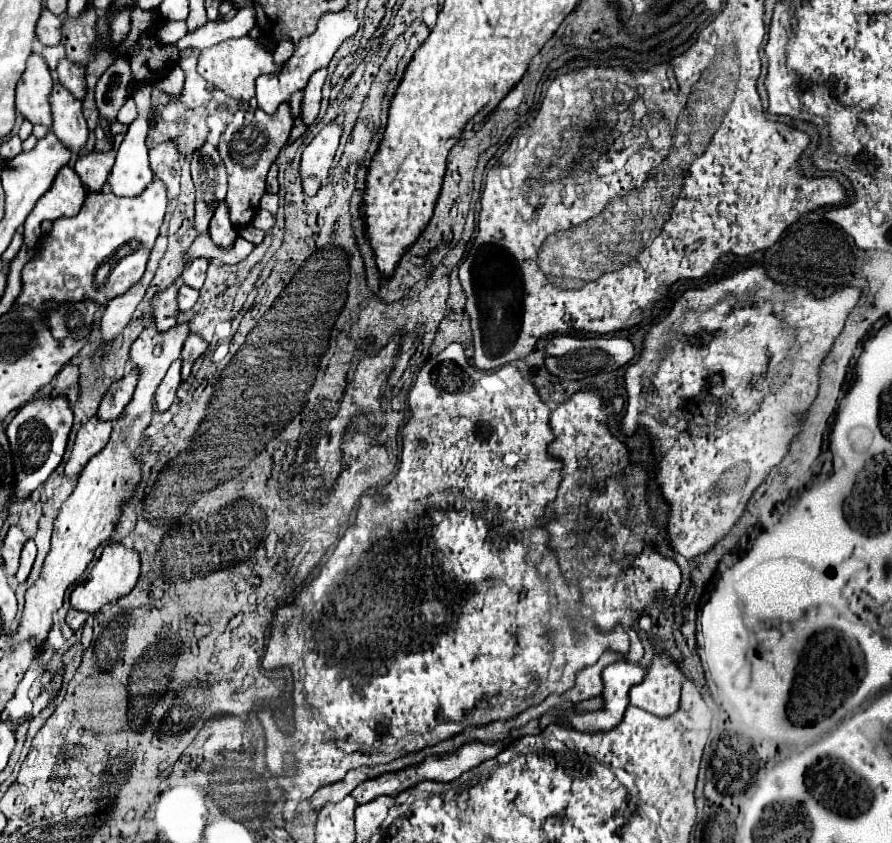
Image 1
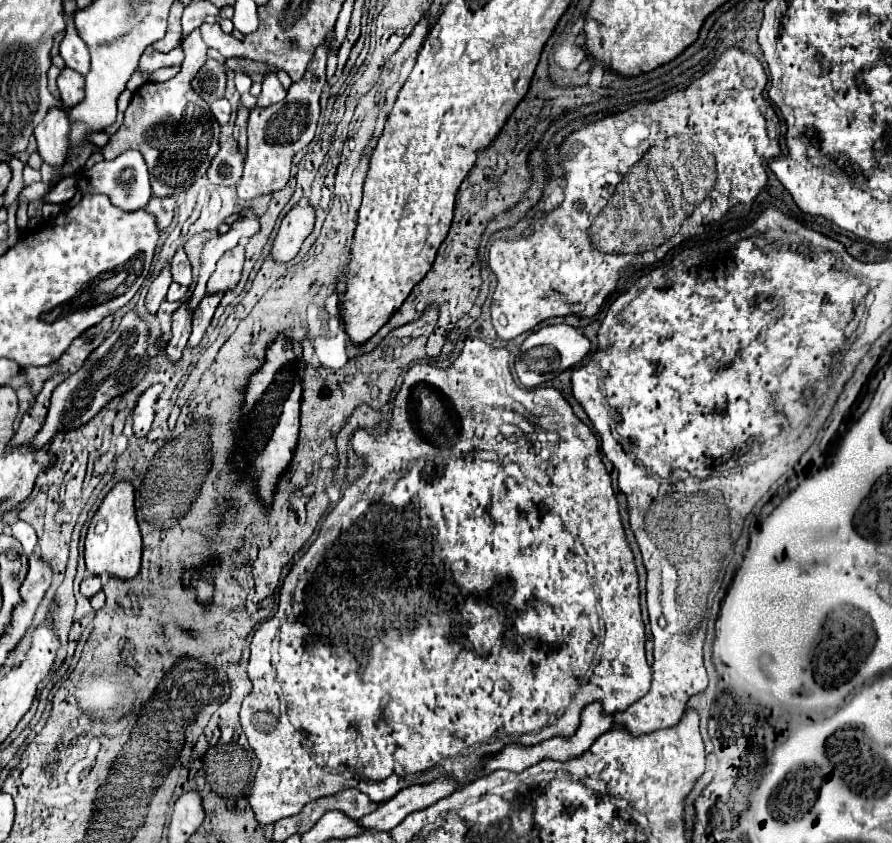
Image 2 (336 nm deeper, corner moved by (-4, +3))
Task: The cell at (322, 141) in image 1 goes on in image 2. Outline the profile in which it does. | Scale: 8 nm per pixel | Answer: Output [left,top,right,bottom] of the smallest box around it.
[270,202,316,262]

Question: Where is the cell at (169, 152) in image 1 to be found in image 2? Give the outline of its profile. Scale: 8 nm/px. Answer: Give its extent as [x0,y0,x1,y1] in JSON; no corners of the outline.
[146,196,176,230]

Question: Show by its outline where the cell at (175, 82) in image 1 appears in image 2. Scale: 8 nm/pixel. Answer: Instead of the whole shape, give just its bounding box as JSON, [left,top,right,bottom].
[192,58,226,104]

